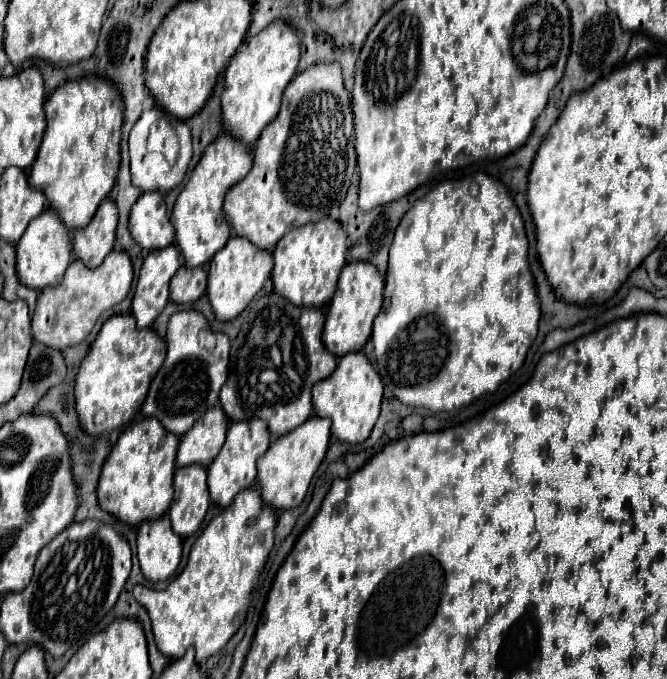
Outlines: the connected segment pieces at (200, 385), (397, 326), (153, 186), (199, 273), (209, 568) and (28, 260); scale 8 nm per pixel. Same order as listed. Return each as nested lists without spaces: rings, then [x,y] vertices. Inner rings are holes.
[[[184,310],[170,316],[166,334],[168,356],[158,374],[154,376],[148,398],[142,406],[142,412],[146,416],[158,418],[166,426],[166,430],[174,432],[176,436],[188,432],[194,426],[194,422],[202,416],[202,412],[218,404],[218,392],[226,382],[230,340],[226,334],[218,332],[216,348],[208,350],[198,342],[198,334],[202,328],[206,328],[206,318],[196,310]]]
[[[480,172],[476,176],[440,182],[404,214],[404,218],[400,220],[400,226],[396,228],[394,242],[390,246],[384,306],[382,306],[380,314],[376,316],[374,330],[372,330],[378,372],[400,402],[404,402],[408,406],[442,412],[442,410],[456,410],[460,406],[470,404],[472,400],[479,398],[482,394],[494,392],[500,386],[500,382],[510,378],[524,364],[526,352],[532,346],[536,332],[538,332],[538,318],[540,318],[540,304],[538,304],[534,280],[532,280],[532,274],[528,268],[528,242],[526,242],[522,216],[512,200],[508,188],[500,180]]]
[[[158,106],[146,110],[140,116],[140,120],[134,124],[132,132],[130,132],[130,170],[132,170],[134,184],[138,184],[138,188],[142,188],[142,192],[158,190],[158,192],[166,194],[174,186],[178,186],[184,180],[186,172],[188,172],[188,164],[192,160],[192,140],[190,140],[190,128],[186,124],[178,124],[176,126],[176,134],[178,134],[178,140],[180,140],[180,152],[178,152],[176,164],[168,166],[168,162],[164,158],[160,158],[158,154],[150,154],[146,150],[146,142],[148,142],[148,134],[150,134],[150,126],[154,124],[154,118],[166,118],[166,112],[162,108],[158,108]]]
[[[180,268],[170,282],[170,300],[176,304],[196,302],[206,292],[206,270],[204,268]]]
[[[256,488],[242,490],[234,498],[234,504],[230,504],[230,508],[222,510],[218,516],[214,516],[210,520],[210,524],[204,528],[204,532],[194,542],[186,568],[170,582],[170,586],[166,590],[156,592],[156,590],[148,590],[144,586],[134,588],[136,600],[150,614],[158,650],[166,658],[182,658],[188,648],[196,648],[196,662],[202,662],[202,660],[218,654],[228,644],[228,640],[234,636],[234,632],[242,626],[242,622],[246,618],[250,594],[256,586],[258,572],[264,566],[264,562],[274,546],[274,526],[276,526],[274,510],[268,506],[262,506],[260,492]]]
[[[44,210],[38,218],[30,222],[30,228],[22,234],[16,244],[16,264],[18,264],[18,280],[28,288],[42,290],[46,286],[58,286],[66,268],[72,262],[72,242],[66,226],[54,210]]]

